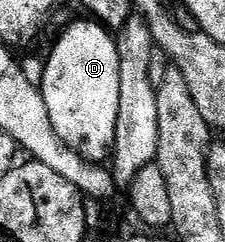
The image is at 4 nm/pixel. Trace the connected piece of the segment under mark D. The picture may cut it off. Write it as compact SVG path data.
M73 19L76 28L69 23L72 32L66 28L68 36L60 32L64 44L59 44L60 48L54 43L51 45L56 56L47 53L52 68L44 68L48 71L48 80L42 84L42 95L58 138L75 148L85 161L100 162L113 151L116 142L120 55L116 49L117 37L95 19L87 19Z

